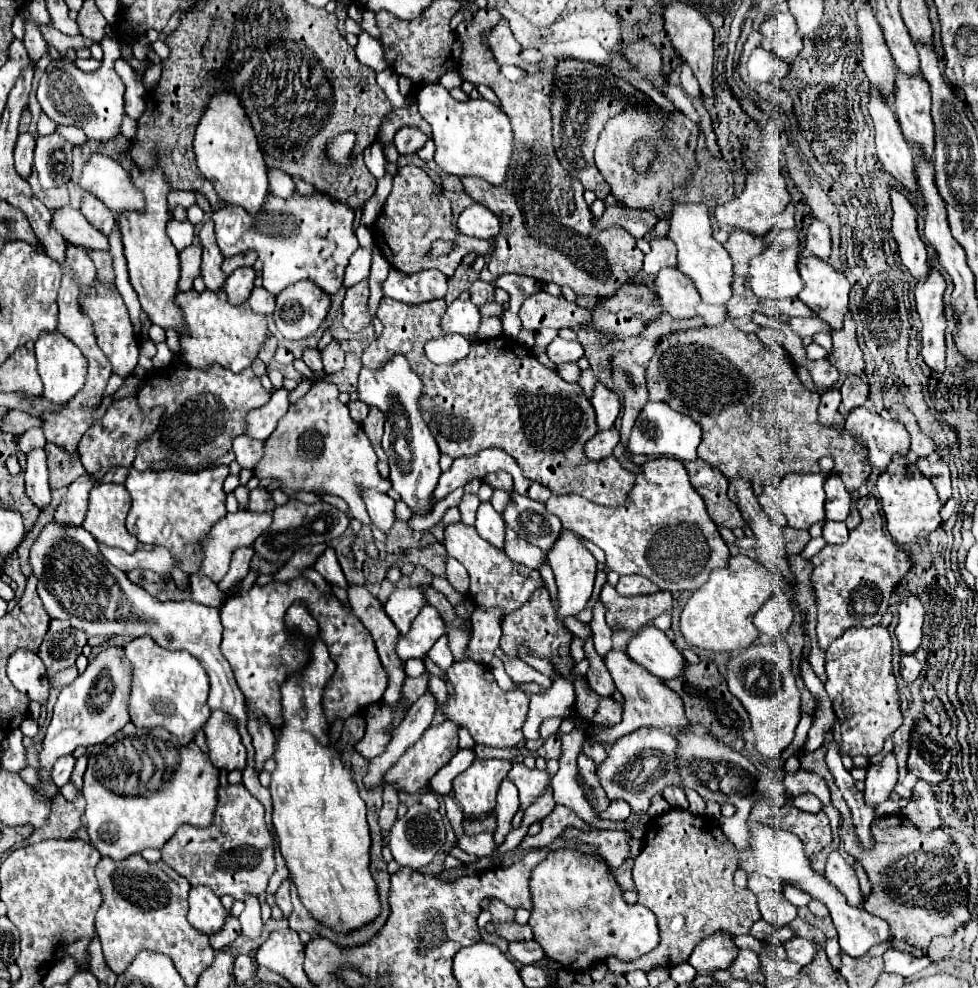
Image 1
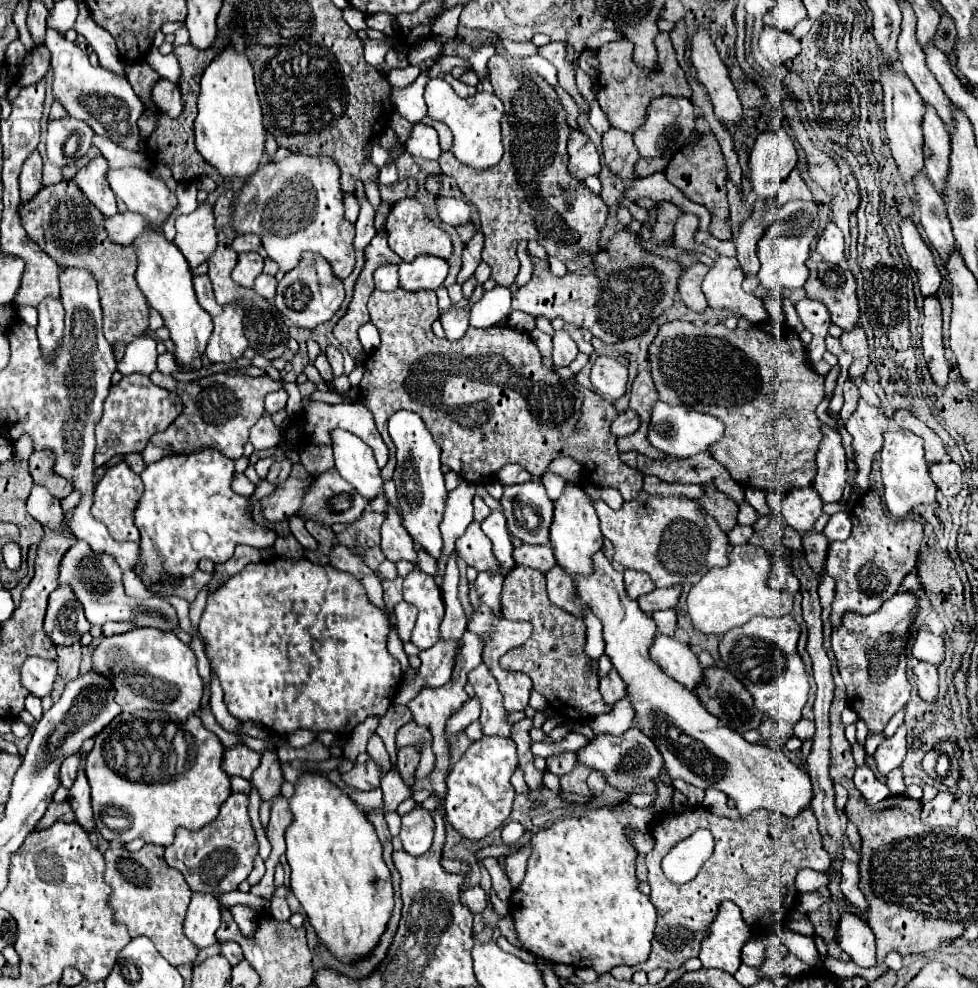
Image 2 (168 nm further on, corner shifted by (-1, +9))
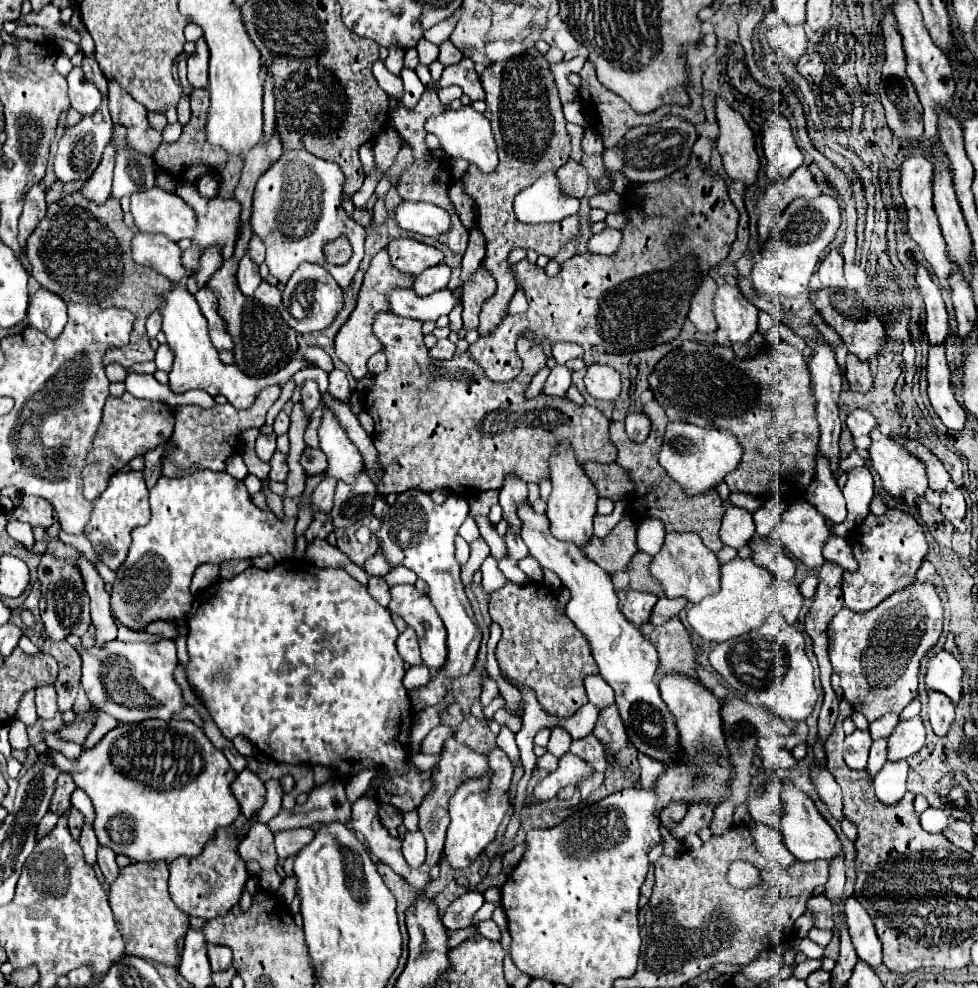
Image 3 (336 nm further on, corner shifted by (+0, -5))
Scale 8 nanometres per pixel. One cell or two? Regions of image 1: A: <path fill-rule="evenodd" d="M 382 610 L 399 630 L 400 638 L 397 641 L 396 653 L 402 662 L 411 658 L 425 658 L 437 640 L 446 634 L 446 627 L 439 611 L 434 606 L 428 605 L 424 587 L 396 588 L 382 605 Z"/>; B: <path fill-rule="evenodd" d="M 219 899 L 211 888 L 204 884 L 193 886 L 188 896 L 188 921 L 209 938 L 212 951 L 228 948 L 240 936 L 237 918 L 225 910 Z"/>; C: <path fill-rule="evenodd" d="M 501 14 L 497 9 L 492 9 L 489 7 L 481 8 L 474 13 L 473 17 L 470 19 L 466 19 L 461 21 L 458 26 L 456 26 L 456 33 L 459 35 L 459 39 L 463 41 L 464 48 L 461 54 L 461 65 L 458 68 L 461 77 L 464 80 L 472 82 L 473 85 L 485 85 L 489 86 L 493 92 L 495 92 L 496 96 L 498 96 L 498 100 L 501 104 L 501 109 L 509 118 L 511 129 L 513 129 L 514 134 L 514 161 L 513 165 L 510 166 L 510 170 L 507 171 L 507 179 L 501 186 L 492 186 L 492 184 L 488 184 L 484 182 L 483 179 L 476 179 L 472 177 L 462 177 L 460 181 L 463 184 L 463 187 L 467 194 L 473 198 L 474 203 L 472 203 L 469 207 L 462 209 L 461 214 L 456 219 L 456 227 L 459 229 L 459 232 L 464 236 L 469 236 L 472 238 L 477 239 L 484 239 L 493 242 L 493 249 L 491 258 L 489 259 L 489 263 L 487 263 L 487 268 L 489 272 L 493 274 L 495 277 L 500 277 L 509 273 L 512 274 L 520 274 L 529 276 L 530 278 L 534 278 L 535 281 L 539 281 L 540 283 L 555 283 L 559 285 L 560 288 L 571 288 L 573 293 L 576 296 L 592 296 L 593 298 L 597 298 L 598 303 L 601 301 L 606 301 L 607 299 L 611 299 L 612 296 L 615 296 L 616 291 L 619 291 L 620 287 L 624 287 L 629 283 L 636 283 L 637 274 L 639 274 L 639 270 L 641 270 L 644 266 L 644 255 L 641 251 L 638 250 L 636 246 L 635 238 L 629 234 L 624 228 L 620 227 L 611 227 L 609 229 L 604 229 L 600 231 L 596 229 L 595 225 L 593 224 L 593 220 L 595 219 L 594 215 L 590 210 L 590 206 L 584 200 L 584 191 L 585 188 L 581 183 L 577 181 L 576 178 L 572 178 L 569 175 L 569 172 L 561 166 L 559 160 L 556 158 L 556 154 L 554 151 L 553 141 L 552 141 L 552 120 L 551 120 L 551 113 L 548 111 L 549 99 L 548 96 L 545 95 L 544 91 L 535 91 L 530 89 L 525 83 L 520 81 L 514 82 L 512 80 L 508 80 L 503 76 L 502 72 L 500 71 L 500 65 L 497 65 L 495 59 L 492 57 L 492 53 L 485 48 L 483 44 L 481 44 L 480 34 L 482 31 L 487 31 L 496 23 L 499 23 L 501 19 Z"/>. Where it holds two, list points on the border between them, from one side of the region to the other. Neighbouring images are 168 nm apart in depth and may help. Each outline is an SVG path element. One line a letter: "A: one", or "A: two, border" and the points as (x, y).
A: two, border (427, 605), (416, 614), (407, 631), (400, 635)
B: two, border (230, 916), (217, 930), (212, 931), (207, 936)
C: two, border (474, 203), (478, 202), (488, 207), (498, 217), (500, 229), (493, 241)

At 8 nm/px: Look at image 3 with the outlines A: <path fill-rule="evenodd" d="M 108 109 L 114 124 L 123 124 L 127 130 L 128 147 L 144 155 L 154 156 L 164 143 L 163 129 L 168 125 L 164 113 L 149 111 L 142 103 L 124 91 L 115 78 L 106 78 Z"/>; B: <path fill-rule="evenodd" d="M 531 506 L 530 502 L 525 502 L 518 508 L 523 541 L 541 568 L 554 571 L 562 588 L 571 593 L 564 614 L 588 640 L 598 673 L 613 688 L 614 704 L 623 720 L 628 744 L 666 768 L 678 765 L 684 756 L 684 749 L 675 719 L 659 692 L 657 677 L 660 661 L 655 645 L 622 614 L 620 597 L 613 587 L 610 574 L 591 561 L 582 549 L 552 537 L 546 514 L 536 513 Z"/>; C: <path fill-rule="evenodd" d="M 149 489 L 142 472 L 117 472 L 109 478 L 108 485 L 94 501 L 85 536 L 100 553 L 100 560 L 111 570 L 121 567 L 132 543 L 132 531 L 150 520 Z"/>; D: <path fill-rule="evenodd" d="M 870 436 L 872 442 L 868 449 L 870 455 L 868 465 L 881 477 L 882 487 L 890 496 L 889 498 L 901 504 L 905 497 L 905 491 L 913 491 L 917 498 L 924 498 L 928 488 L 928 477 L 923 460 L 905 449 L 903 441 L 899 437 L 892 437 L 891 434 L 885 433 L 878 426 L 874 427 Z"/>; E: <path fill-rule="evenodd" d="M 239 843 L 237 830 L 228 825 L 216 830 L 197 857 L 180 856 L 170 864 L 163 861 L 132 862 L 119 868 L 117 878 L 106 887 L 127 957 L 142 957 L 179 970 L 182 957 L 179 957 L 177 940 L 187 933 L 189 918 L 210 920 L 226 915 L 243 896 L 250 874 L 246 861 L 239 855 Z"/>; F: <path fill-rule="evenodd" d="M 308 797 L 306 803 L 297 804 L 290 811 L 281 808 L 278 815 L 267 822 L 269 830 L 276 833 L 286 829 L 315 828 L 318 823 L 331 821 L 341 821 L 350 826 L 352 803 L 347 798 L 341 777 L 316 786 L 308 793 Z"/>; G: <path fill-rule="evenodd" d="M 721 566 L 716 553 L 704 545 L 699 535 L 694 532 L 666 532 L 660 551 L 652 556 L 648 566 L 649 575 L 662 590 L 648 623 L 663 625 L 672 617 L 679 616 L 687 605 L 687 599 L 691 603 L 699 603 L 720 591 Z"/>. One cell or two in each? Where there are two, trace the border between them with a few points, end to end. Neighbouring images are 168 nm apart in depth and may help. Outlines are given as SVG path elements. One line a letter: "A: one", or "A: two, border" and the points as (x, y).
A: two, border (148, 110), (146, 112), (147, 121), (154, 128), (162, 131)
B: one
C: one
D: one
E: two, border (168, 864), (167, 890), (170, 898), (181, 910), (190, 916)
F: one
G: two, border (661, 595), (666, 597), (682, 596), (686, 599)

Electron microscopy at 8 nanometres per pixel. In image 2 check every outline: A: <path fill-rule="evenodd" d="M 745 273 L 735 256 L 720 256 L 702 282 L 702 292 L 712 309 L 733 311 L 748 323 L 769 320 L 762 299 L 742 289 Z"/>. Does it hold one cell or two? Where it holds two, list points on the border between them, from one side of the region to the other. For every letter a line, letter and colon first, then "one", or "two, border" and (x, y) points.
A: one

